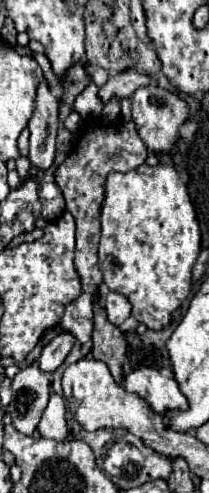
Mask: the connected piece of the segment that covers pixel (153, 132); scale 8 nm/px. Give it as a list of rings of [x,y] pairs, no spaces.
[[[146,85],[132,95],[132,119],[138,127],[138,135],[152,153],[168,153],[180,139],[180,127],[190,117],[190,105],[180,95],[170,95],[158,85]]]

